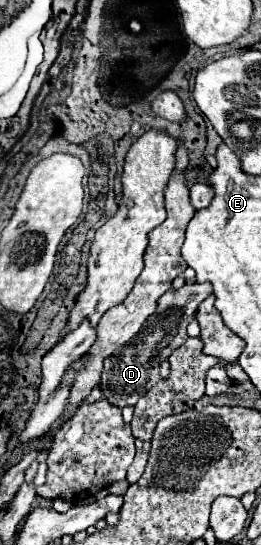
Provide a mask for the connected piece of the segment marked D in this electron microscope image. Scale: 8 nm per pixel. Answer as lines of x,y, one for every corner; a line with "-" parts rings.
186,282
182,288
170,288
166,294
160,296
156,312
144,322
142,330
122,348
114,358
106,358
106,366
102,370
100,390
106,396
106,400
116,406
134,406
138,398
148,392
156,382
160,382
158,366
162,360
166,360
186,338
186,326
190,318
194,316
196,308
212,294
210,284
198,284
198,282

